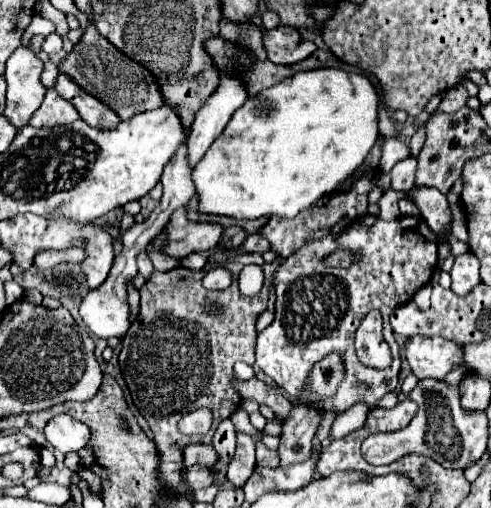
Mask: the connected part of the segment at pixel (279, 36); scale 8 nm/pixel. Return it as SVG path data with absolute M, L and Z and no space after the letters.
M293 26L267 30L267 34L263 36L263 44L273 64L295 64L317 50L317 44L301 38L299 30Z

